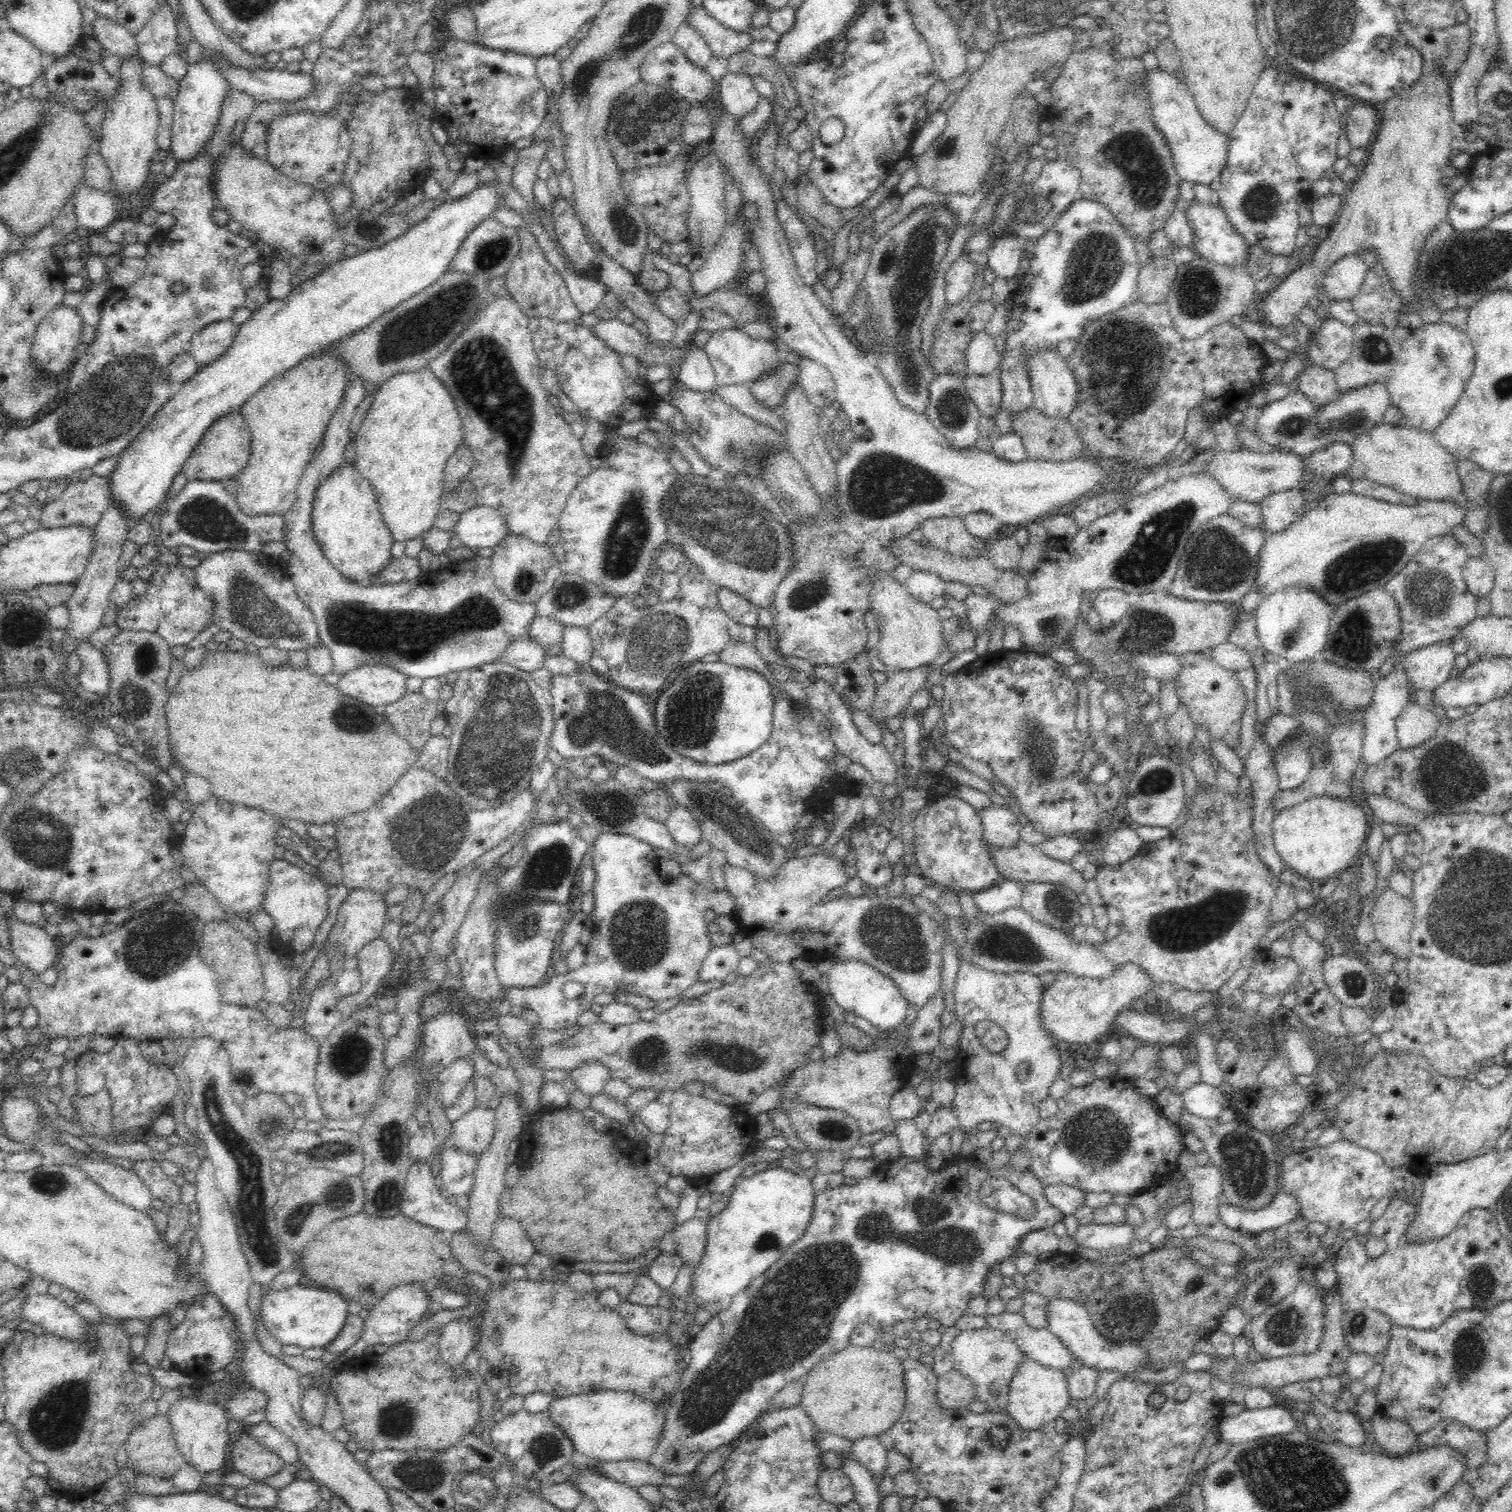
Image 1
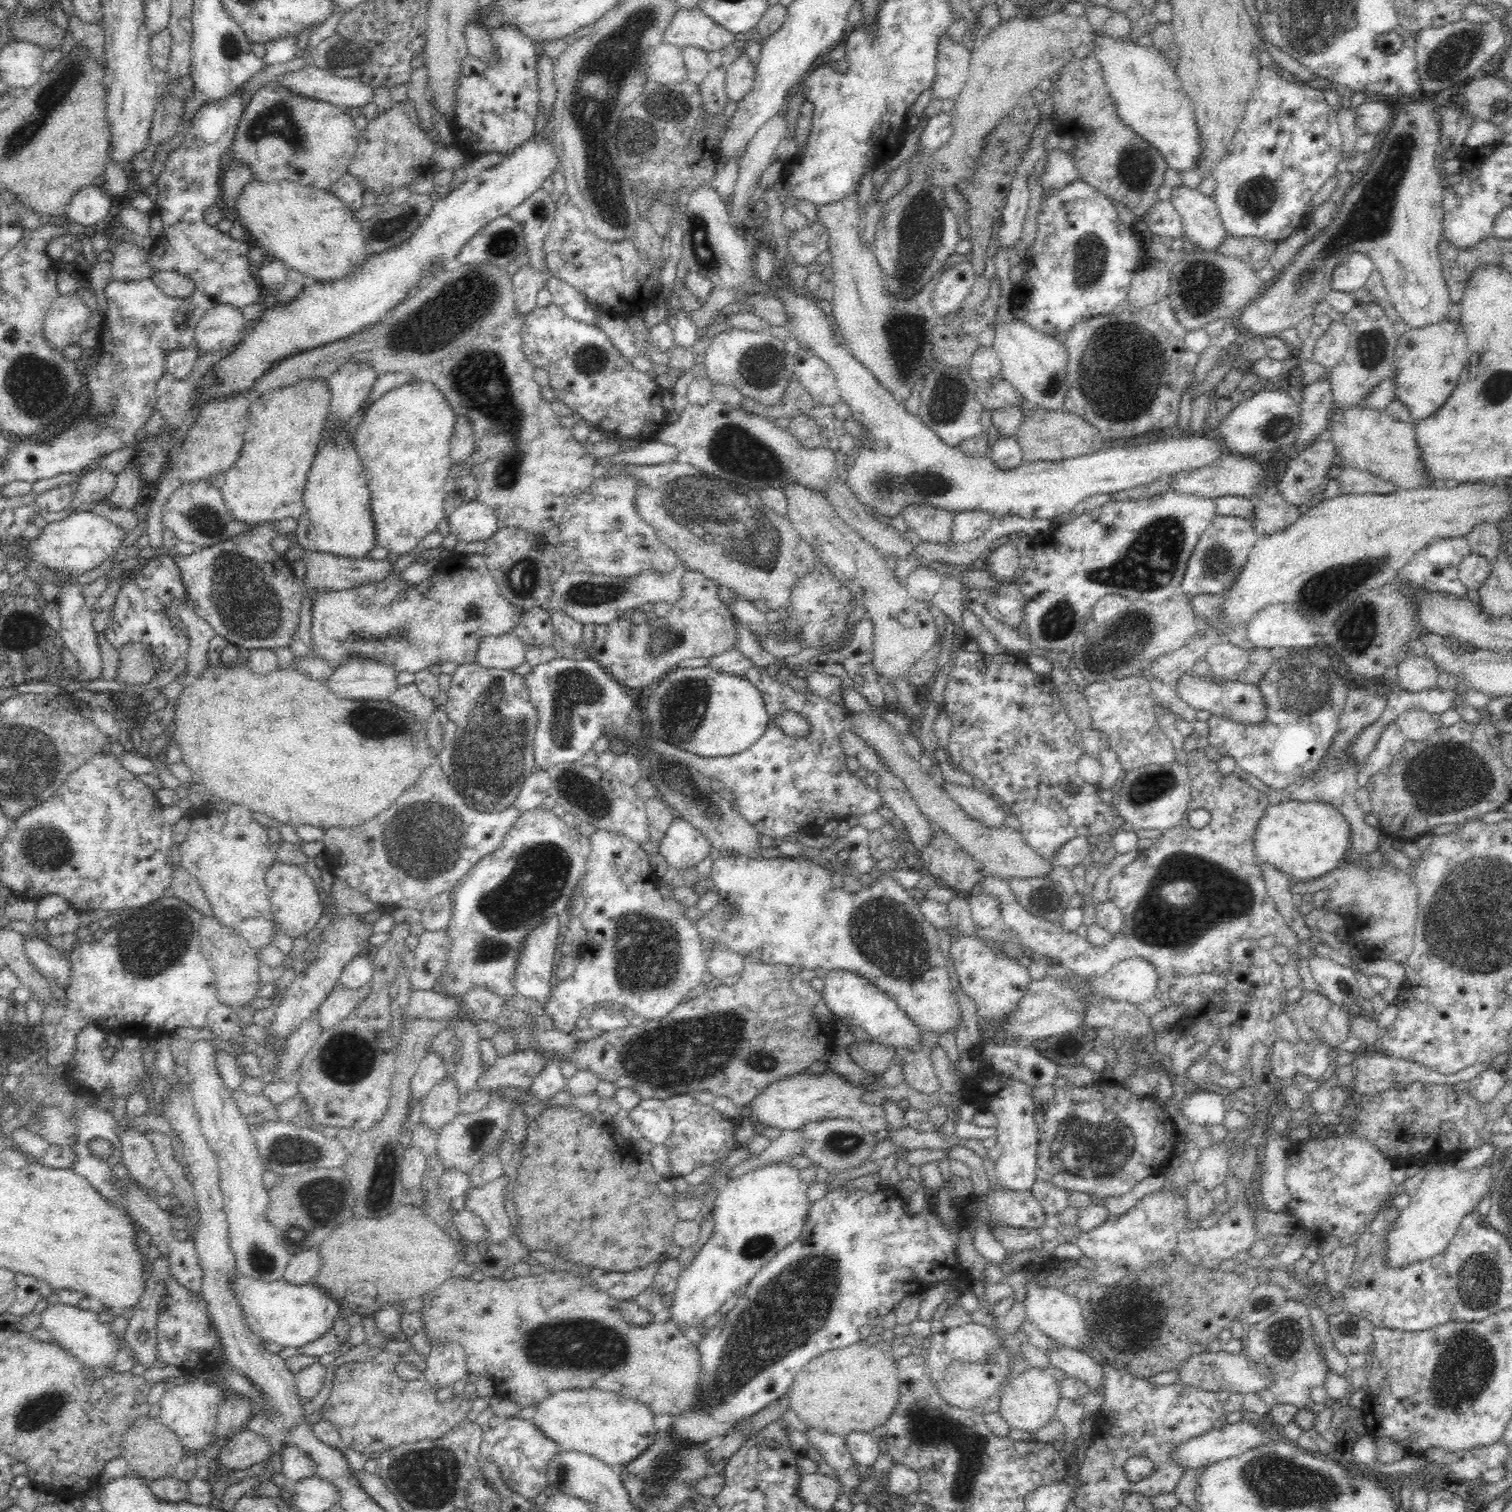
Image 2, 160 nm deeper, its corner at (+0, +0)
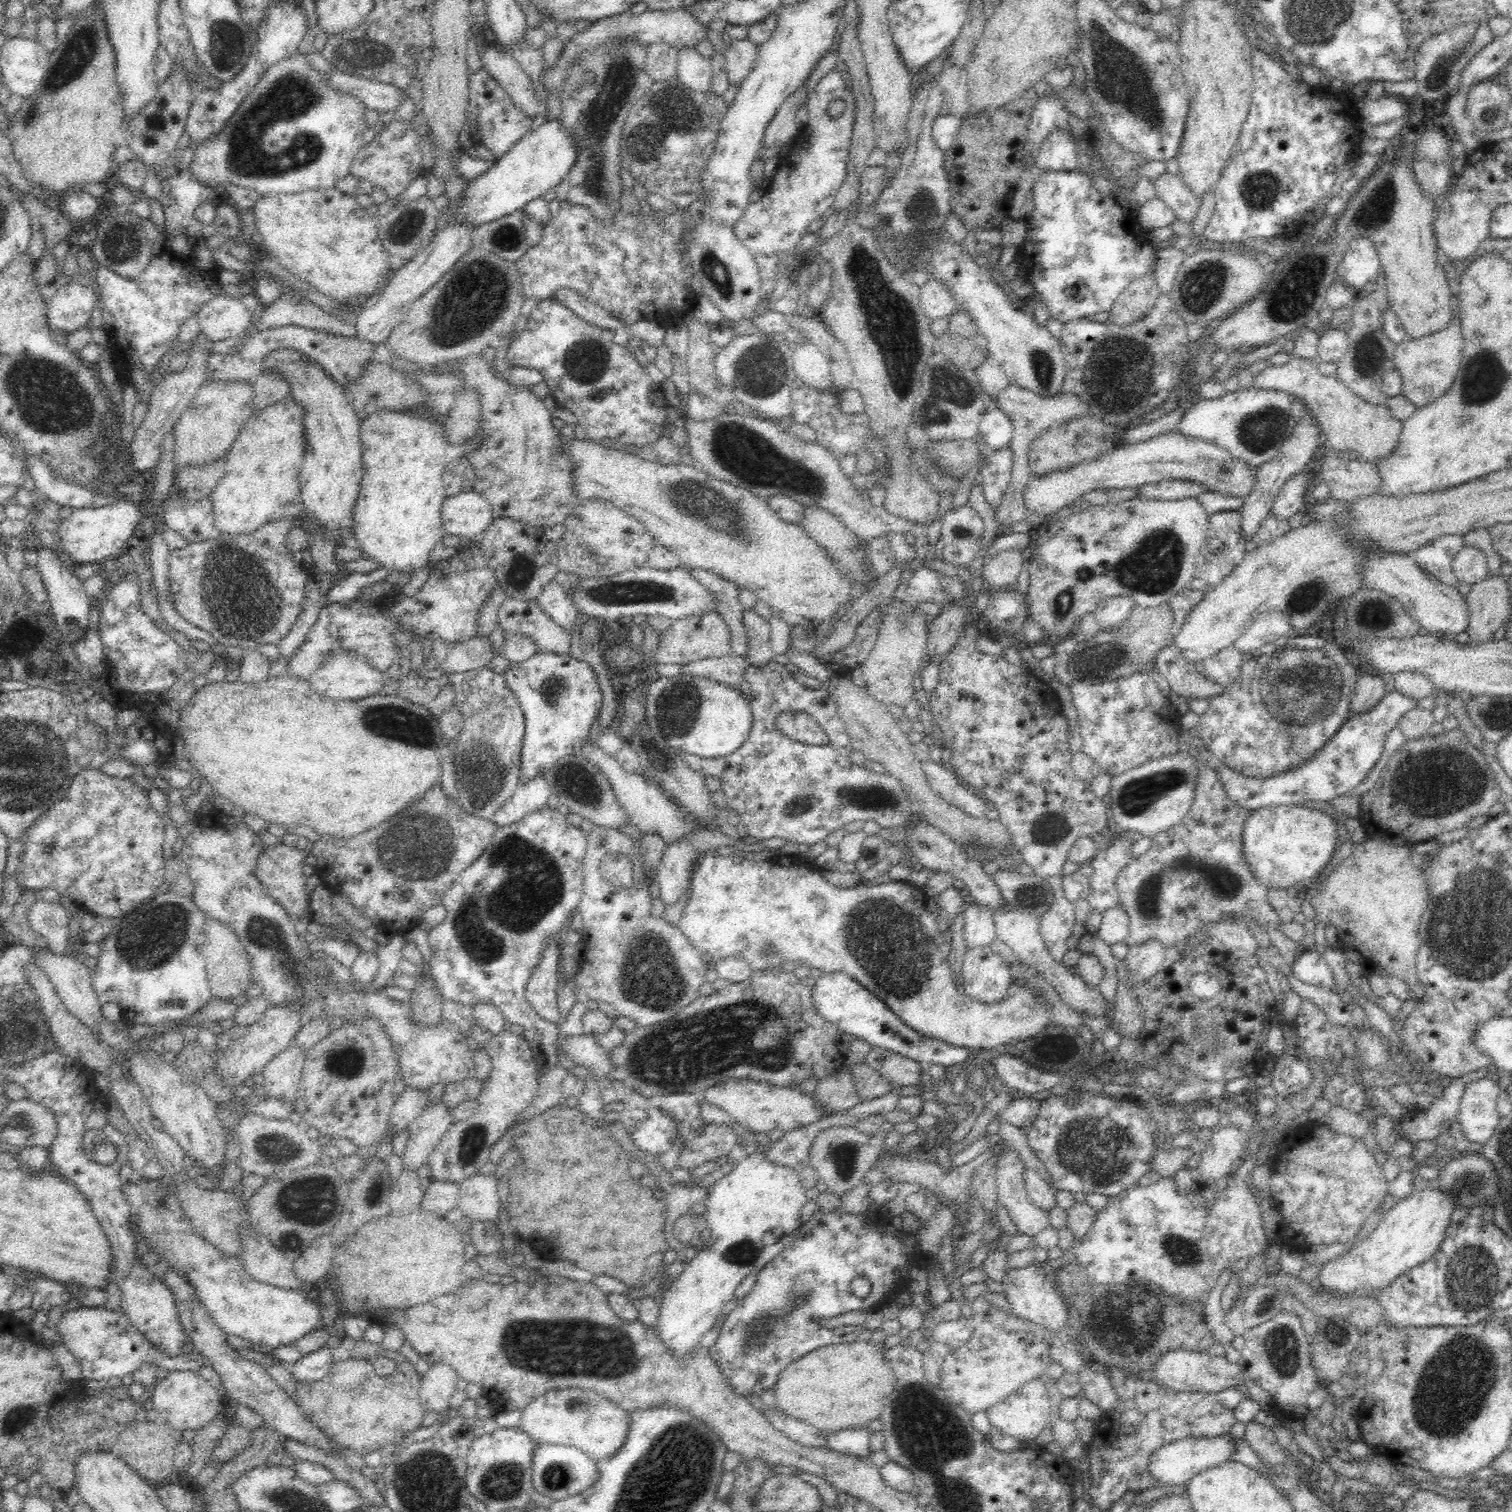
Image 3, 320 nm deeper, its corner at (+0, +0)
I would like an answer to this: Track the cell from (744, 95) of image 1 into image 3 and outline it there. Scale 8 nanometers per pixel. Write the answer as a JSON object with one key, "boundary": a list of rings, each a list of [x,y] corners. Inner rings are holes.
{"boundary":[[[734,38],[726,44],[723,54],[726,58],[728,80],[739,85],[752,70],[757,58],[758,46],[747,38]]]}

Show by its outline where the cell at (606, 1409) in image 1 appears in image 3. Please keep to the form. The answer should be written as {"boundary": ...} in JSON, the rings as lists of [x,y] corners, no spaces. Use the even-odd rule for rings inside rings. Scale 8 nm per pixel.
{"boundary":[[[580,1388],[550,1390],[535,1397],[521,1411],[519,1430],[528,1434],[537,1444],[564,1444],[584,1451],[593,1461],[612,1456],[626,1440],[630,1414],[611,1400],[593,1391]]]}

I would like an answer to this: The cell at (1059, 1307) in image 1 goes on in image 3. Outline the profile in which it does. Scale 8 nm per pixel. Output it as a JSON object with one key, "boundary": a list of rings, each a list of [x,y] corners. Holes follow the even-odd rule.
{"boundary":[[[1033,1246],[1034,1260],[1032,1260],[1032,1264],[1024,1266],[1024,1268],[1006,1267],[1000,1282],[1005,1286],[1003,1295],[1010,1303],[1010,1312],[1048,1330],[1057,1332],[1066,1327],[1066,1307],[1062,1297],[1058,1295],[1057,1289],[1053,1287],[1053,1281],[1046,1269],[1045,1262],[1048,1260],[1046,1252],[1046,1249]]]}

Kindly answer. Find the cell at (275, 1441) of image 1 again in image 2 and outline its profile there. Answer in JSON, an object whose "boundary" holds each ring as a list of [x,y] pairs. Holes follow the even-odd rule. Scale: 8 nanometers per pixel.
{"boundary":[[[295,1445],[283,1447],[281,1450],[281,1474],[279,1478],[289,1484],[300,1482],[316,1474],[314,1461]]]}

